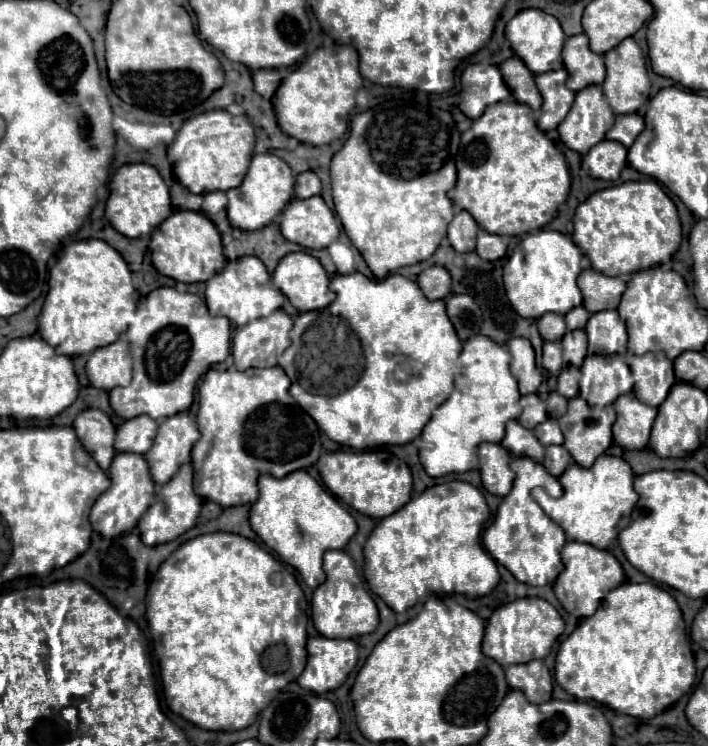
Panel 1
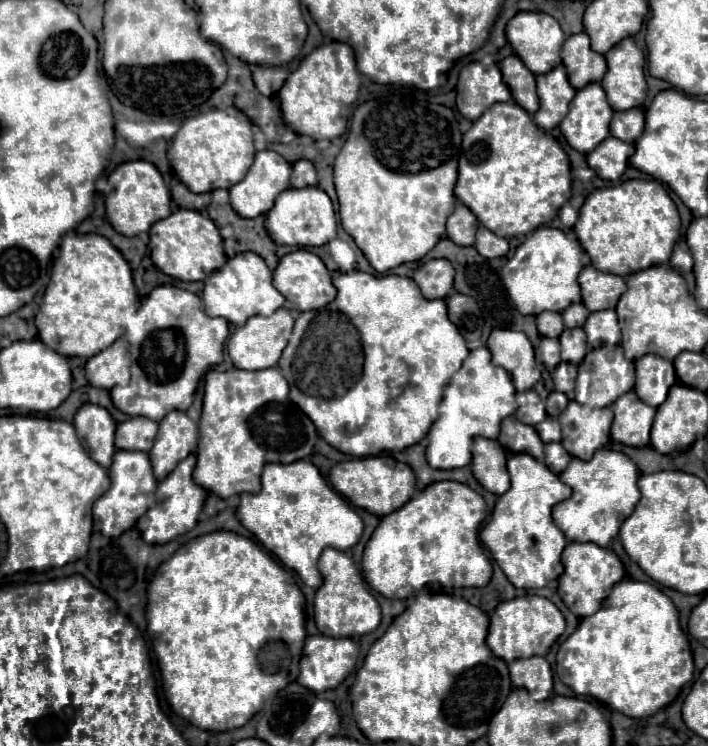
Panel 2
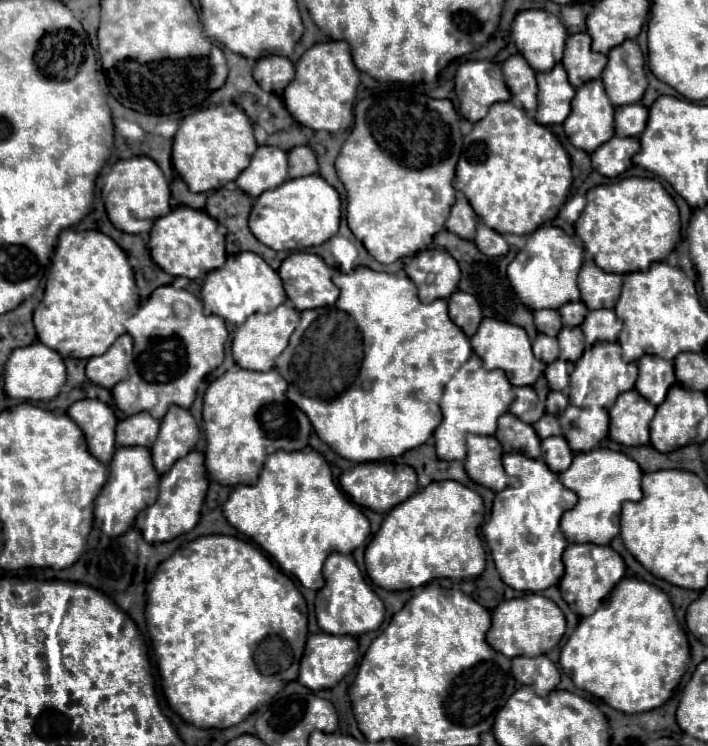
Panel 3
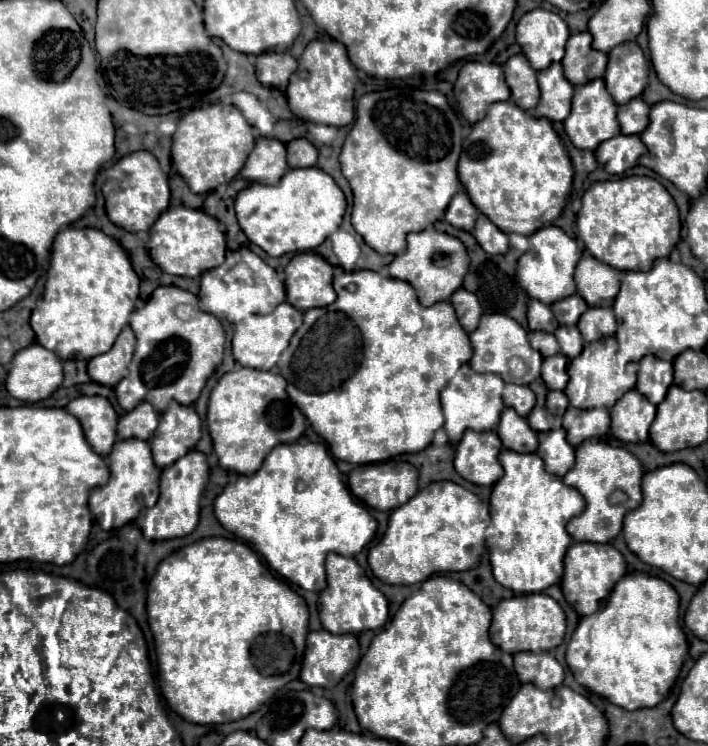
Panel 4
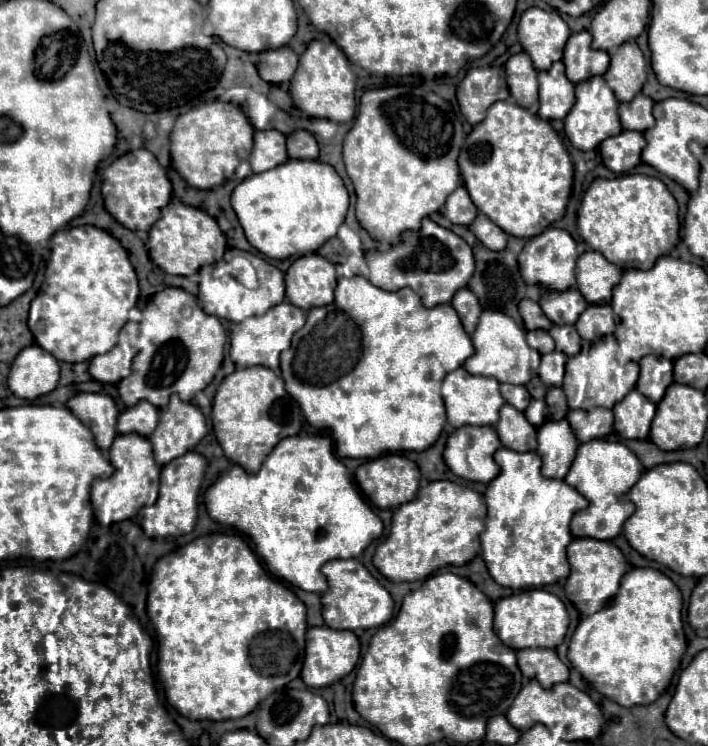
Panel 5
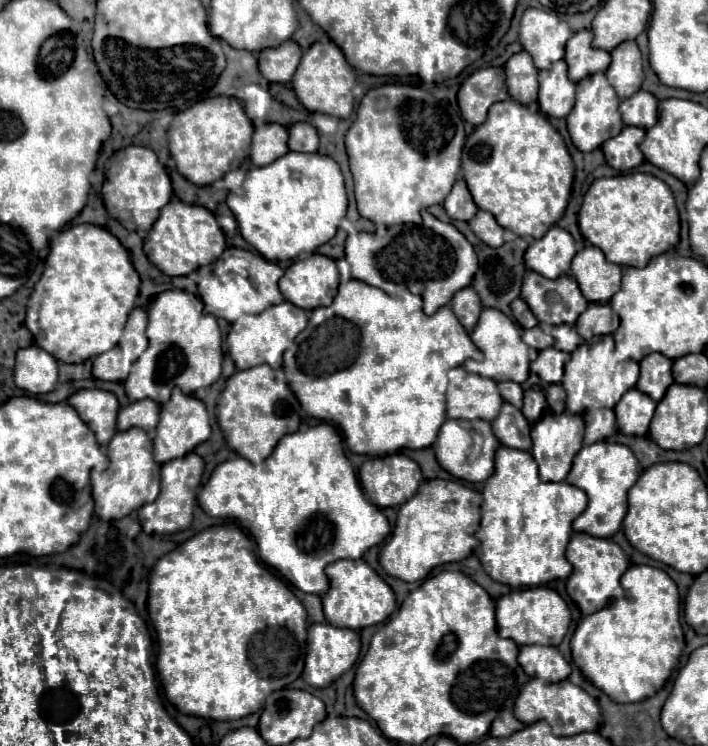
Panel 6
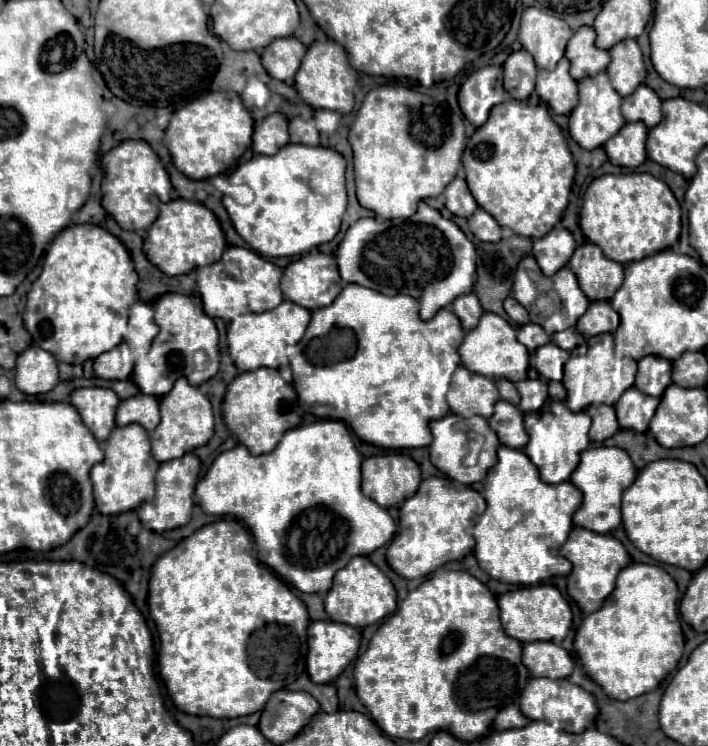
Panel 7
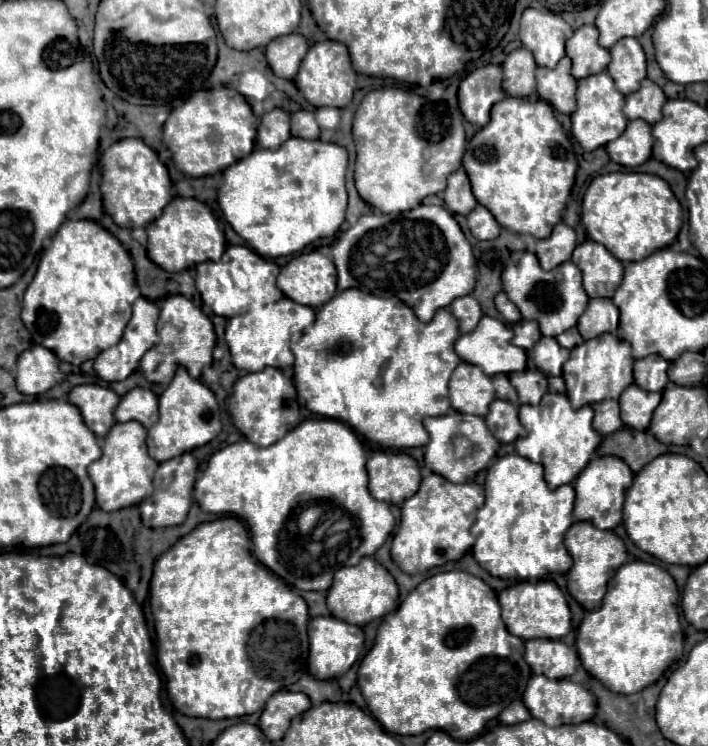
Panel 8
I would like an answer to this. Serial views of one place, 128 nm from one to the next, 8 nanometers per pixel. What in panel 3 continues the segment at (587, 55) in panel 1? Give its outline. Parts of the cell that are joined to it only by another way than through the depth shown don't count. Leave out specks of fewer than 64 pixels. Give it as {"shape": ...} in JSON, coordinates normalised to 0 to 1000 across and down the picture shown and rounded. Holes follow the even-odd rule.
{"shape":[[[828,43],[808,46],[799,56],[794,86],[802,97],[802,107],[808,110],[811,118],[822,115],[831,107],[847,105],[847,99],[859,83],[853,72],[836,70],[833,59],[836,59],[836,51]]]}

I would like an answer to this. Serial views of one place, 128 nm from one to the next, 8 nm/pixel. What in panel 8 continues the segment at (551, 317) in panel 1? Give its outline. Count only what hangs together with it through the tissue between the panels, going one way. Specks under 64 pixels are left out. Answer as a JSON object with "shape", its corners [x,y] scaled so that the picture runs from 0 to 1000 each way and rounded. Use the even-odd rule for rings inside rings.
{"shape":[[[706,391],[706,394],[701,394],[701,399],[698,399],[698,405],[701,405],[701,413],[703,413],[703,418],[712,424],[712,429],[718,429],[720,434],[726,434],[726,432],[732,432],[737,424],[734,424],[734,418],[729,416],[729,410],[718,402],[718,397],[712,394],[712,391]]]}

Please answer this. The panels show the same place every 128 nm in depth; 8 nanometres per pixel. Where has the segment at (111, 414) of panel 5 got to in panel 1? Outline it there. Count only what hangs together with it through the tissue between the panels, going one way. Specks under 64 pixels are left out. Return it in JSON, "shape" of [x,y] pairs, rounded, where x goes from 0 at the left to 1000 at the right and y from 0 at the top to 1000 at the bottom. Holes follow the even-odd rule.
{"shape":[[[121,547],[107,558],[105,576],[107,576],[107,584],[113,587],[116,598],[130,609],[130,614],[138,619],[138,625],[144,630],[153,630],[153,625],[158,622],[158,614],[164,609],[158,563],[144,550]]]}

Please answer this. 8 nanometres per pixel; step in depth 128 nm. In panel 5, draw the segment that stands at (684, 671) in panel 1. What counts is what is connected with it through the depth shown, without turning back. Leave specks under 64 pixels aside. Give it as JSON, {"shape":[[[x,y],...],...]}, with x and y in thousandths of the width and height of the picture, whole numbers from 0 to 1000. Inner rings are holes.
{"shape":[[[893,761],[876,780],[876,794],[864,812],[819,831],[802,866],[802,885],[847,930],[859,933],[876,946],[898,946],[924,941],[946,917],[963,877],[969,874],[969,853],[963,845],[963,799],[958,786],[932,764]]]}

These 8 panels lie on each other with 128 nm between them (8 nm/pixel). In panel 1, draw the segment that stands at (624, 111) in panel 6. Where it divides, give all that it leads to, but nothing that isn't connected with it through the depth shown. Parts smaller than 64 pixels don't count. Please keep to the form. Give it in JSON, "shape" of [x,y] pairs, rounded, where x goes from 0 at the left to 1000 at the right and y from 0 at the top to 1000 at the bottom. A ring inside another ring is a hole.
{"shape":[[[873,153],[864,174],[859,174],[856,185],[864,185],[884,198],[893,196],[898,182],[910,174],[910,158],[904,153]]]}

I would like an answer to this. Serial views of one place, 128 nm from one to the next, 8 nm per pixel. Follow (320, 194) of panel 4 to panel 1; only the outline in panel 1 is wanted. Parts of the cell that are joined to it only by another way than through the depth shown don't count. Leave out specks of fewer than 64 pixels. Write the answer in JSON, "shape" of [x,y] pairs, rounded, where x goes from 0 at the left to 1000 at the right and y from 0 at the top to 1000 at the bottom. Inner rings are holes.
{"shape":[[[441,263],[441,265],[432,265],[432,268],[412,265],[398,282],[393,303],[395,303],[395,311],[404,322],[410,322],[415,327],[424,327],[429,332],[446,332],[446,335],[460,332],[480,314],[475,292],[472,292],[469,282],[460,276],[460,271],[455,268],[455,263]]]}

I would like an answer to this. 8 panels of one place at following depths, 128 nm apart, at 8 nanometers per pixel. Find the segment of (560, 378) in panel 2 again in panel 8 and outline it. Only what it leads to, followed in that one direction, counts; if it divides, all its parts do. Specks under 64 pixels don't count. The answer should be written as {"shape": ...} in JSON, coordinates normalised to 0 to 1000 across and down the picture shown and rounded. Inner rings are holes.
{"shape":[[[763,453],[754,464],[754,488],[771,504],[791,504],[794,488],[802,483],[802,469],[794,466],[782,453]]]}

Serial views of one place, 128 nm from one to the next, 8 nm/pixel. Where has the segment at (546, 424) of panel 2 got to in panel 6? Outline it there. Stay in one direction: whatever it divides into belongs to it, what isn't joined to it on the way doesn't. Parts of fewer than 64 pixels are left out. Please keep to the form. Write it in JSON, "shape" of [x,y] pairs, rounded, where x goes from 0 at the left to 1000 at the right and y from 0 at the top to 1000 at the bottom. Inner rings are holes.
{"shape":[[[743,523],[740,525],[740,544],[737,555],[746,563],[760,563],[771,547],[771,531],[766,523]]]}

